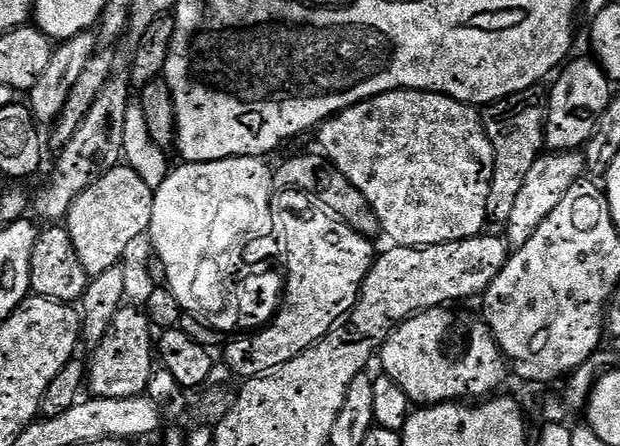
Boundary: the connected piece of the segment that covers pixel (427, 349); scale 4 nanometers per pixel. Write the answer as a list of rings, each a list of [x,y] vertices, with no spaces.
[[[444,306],[420,311],[418,315],[406,319],[404,323],[400,324],[381,346],[380,370],[388,375],[391,381],[395,381],[395,385],[399,385],[399,389],[403,389],[403,393],[407,393],[407,397],[415,405],[452,403],[464,400],[466,397],[489,397],[504,388],[501,386],[505,383],[505,371],[507,375],[507,360],[488,326],[480,325],[481,327],[474,329],[473,344],[466,349],[462,359],[449,359],[448,353],[445,352],[445,338],[448,337],[449,330],[453,327],[453,315],[449,311],[452,310],[446,309]]]

